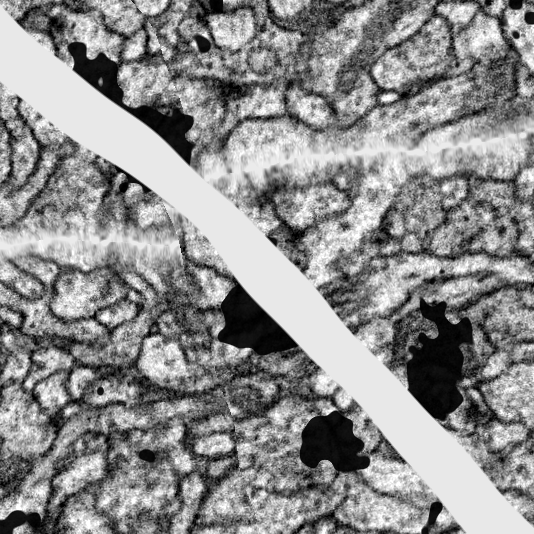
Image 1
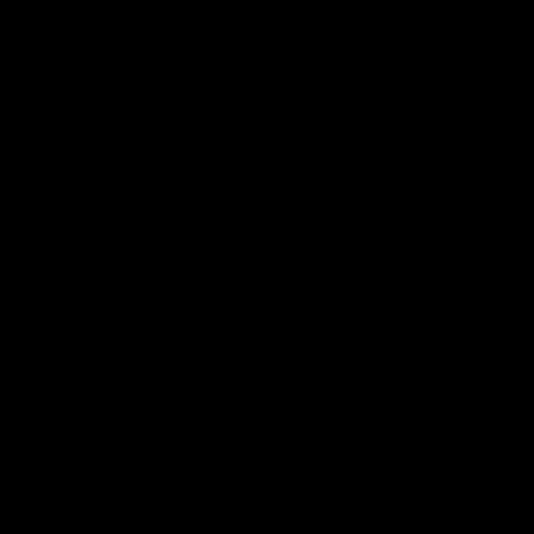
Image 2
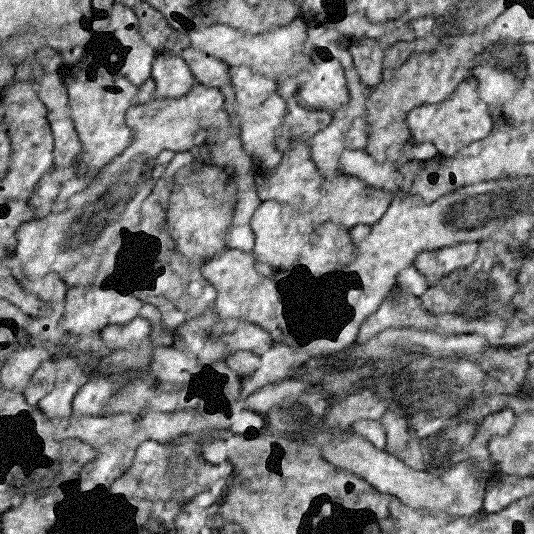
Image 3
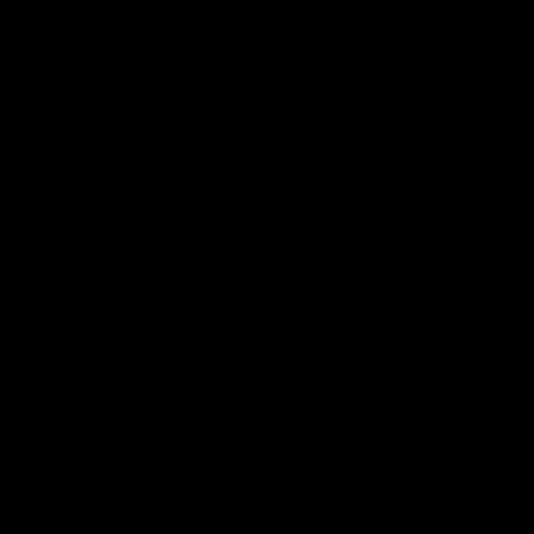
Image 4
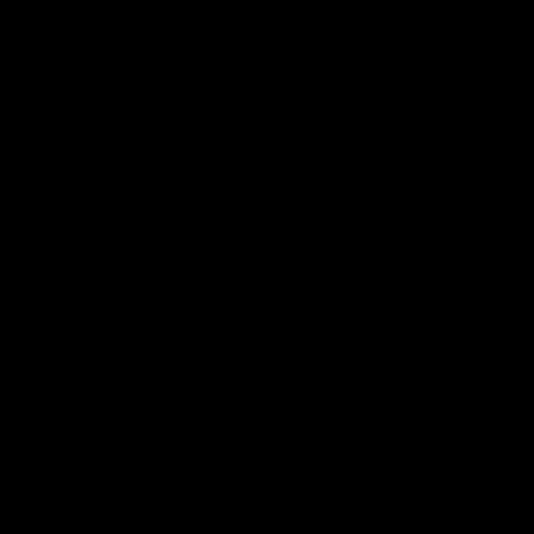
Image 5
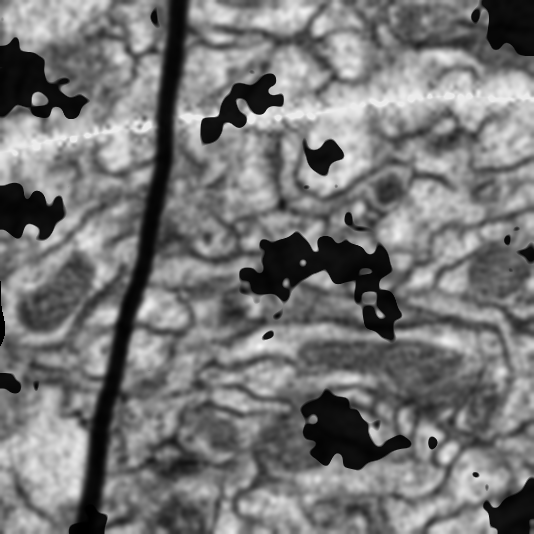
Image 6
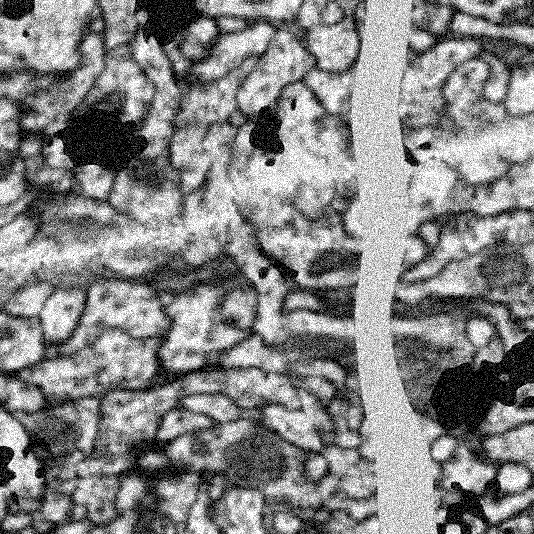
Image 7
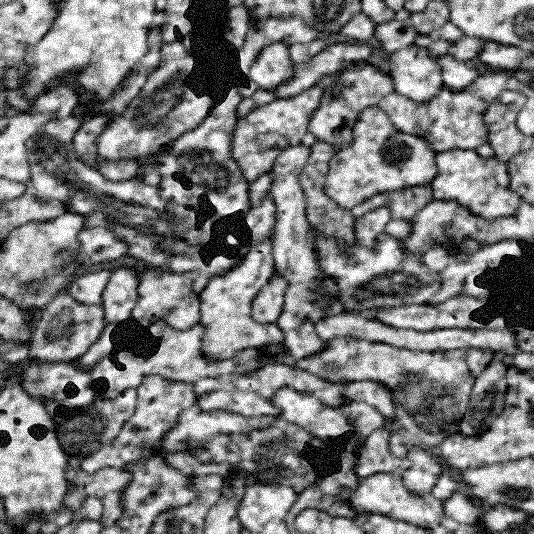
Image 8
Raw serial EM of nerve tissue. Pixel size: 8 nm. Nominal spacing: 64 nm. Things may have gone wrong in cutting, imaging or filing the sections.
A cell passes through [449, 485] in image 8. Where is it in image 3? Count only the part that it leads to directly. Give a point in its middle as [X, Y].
[412, 457]

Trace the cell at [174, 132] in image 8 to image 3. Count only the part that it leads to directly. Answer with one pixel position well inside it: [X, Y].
[98, 103]

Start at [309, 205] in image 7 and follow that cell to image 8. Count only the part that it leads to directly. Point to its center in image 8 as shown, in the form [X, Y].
[367, 228]

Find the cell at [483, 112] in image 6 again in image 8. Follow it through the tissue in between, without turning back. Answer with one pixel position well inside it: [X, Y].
[501, 116]

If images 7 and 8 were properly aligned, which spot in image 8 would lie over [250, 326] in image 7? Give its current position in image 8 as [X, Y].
[276, 325]

